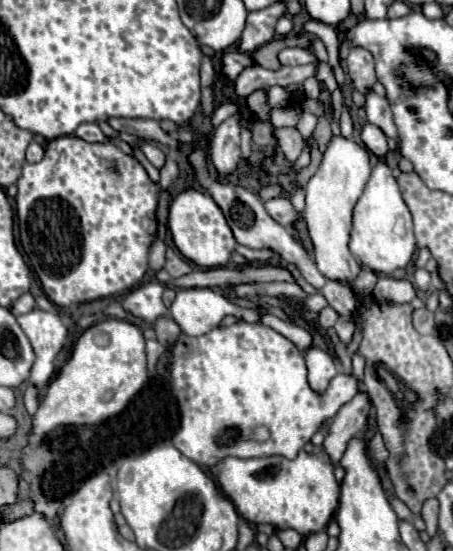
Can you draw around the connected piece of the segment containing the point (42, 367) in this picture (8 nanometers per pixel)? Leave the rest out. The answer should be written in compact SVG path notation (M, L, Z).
M33 308L31 312L21 314L17 322L27 334L27 338L31 340L31 346L37 356L31 368L29 382L39 388L45 388L55 372L53 360L63 348L63 342L67 338L67 328L61 322L59 314L41 308Z

